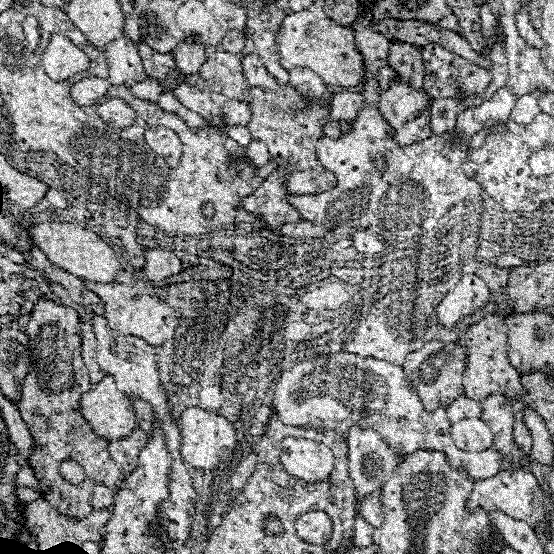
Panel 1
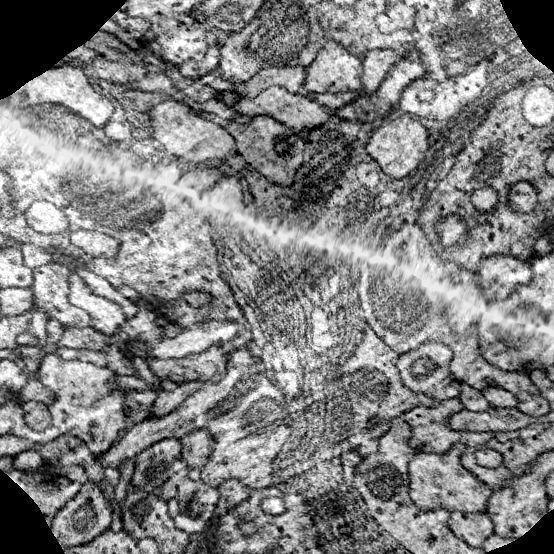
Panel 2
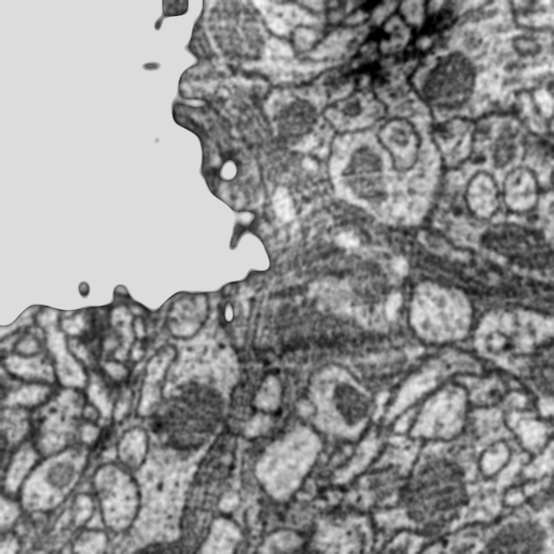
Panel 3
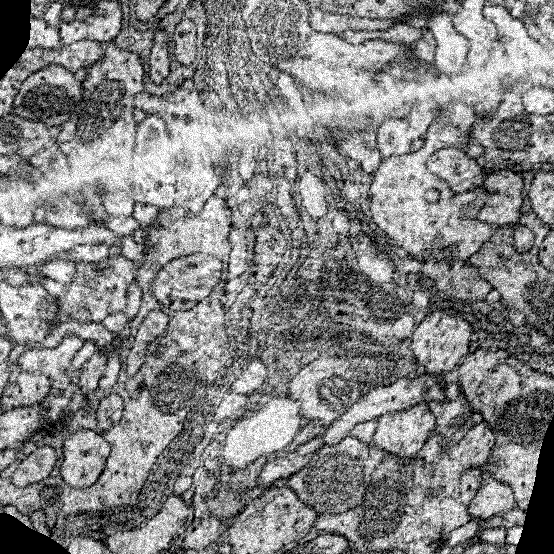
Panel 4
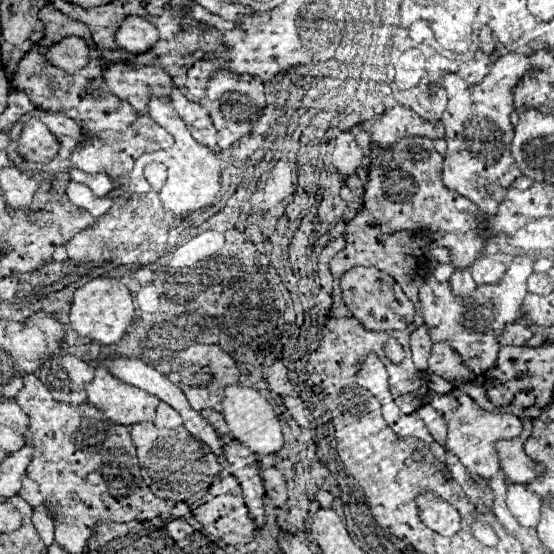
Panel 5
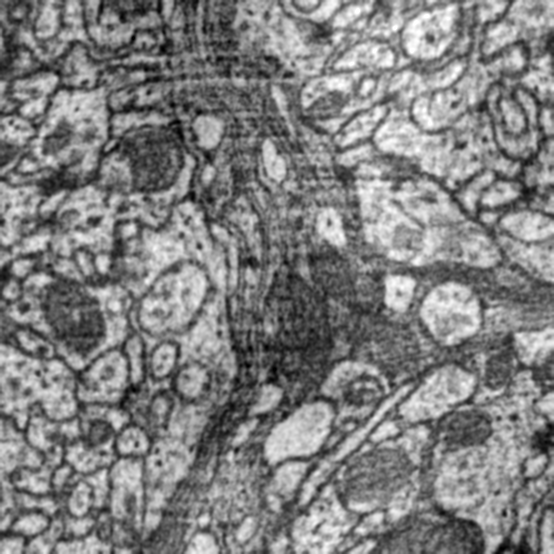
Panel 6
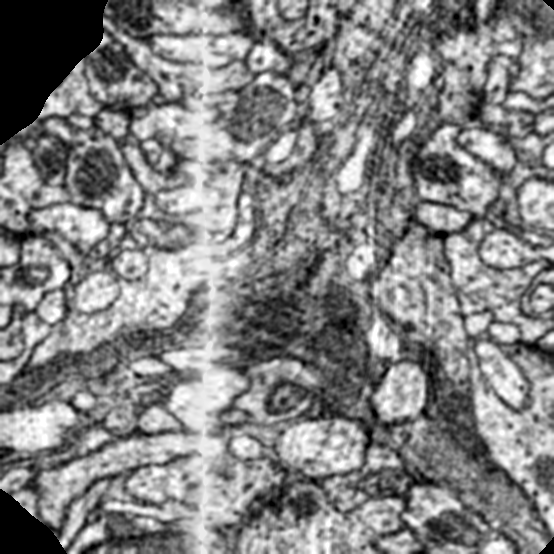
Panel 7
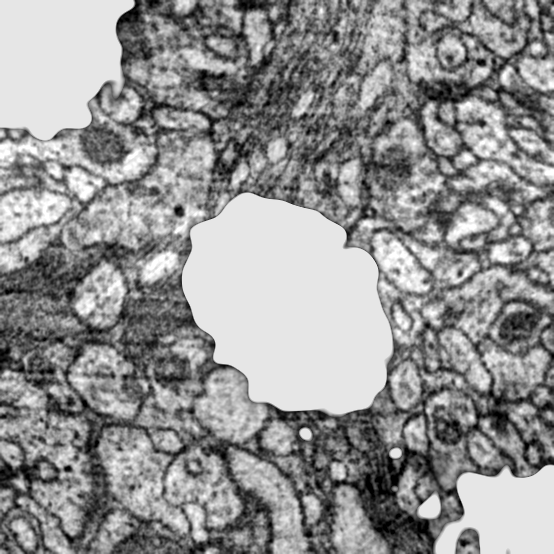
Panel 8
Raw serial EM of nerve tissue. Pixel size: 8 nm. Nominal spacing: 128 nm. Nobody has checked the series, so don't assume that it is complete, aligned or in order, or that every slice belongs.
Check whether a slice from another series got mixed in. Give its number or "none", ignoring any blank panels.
none

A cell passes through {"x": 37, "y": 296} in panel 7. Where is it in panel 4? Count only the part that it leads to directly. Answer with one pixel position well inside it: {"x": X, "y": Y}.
{"x": 55, "y": 363}

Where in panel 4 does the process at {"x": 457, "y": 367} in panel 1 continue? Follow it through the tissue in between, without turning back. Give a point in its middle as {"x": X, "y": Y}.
{"x": 400, "y": 138}

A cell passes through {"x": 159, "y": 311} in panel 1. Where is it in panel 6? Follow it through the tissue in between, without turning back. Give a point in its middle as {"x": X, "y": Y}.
{"x": 359, "y": 389}

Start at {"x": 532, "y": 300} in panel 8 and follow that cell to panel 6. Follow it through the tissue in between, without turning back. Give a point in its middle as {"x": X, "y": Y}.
{"x": 76, "y": 322}

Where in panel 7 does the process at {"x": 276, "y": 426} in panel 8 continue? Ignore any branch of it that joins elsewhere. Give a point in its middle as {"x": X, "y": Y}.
{"x": 156, "y": 419}

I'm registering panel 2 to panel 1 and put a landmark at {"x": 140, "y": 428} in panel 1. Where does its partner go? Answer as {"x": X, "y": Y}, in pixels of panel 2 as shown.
{"x": 362, "y": 87}

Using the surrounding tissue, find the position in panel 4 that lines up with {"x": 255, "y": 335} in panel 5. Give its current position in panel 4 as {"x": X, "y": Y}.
{"x": 290, "y": 335}

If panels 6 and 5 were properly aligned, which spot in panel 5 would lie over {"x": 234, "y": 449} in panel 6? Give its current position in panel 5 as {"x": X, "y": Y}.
{"x": 307, "y": 424}

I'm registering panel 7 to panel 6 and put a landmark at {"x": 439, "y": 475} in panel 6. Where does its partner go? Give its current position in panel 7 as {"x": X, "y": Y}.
{"x": 246, "y": 516}

